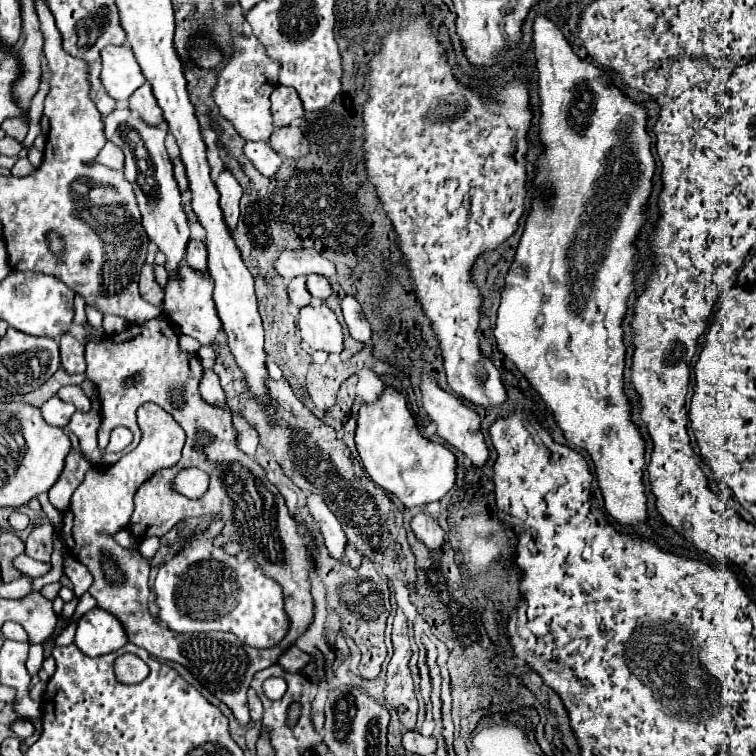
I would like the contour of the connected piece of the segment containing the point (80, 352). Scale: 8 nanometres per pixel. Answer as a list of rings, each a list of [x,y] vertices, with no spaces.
[[[64,333],[60,337],[60,361],[66,373],[84,373],[86,361],[84,361],[84,343],[80,343],[70,333]]]

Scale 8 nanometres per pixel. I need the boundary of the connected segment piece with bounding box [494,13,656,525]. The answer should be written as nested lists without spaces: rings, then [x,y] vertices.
[[[542,13],[536,15],[534,19],[534,53],[536,53],[536,67],[540,73],[538,85],[540,85],[540,139],[546,147],[544,155],[538,159],[538,175],[536,175],[536,185],[550,187],[554,191],[554,197],[548,205],[542,201],[534,199],[532,201],[532,211],[526,221],[524,235],[520,239],[520,245],[516,249],[516,259],[514,265],[510,267],[506,275],[506,285],[502,291],[502,301],[498,307],[498,319],[496,319],[496,329],[494,337],[498,343],[498,349],[514,361],[514,365],[524,373],[524,377],[530,381],[530,385],[540,393],[540,397],[546,401],[548,409],[554,411],[554,419],[558,427],[564,431],[564,437],[570,445],[576,445],[584,451],[588,451],[592,463],[594,463],[594,473],[598,477],[604,501],[606,501],[606,511],[618,519],[624,525],[636,523],[646,519],[646,497],[644,497],[644,485],[642,485],[642,467],[644,467],[644,439],[638,429],[638,425],[632,423],[632,407],[630,399],[624,393],[624,367],[626,367],[626,345],[624,345],[624,329],[622,321],[628,313],[628,297],[634,293],[634,279],[638,273],[638,263],[640,263],[640,253],[636,247],[640,229],[646,223],[646,211],[648,211],[648,199],[652,193],[652,177],[656,171],[656,161],[652,157],[650,145],[652,139],[646,131],[648,125],[648,109],[630,99],[622,89],[618,89],[614,83],[610,83],[610,75],[606,75],[600,67],[590,65],[588,61],[580,59],[570,43],[564,39],[562,31],[554,25],[554,21],[546,19]]]

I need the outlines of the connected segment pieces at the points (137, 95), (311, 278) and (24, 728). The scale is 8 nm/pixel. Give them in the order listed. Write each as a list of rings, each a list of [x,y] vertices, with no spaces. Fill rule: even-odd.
[[[144,83],[138,91],[134,91],[134,95],[128,101],[128,107],[144,123],[150,123],[154,127],[158,127],[162,123],[162,111],[160,111],[160,107],[156,103],[156,97],[154,97],[148,83]]]
[[[308,275],[306,277],[306,287],[310,291],[312,297],[318,297],[318,299],[326,299],[332,295],[332,287],[330,287],[330,281],[322,275]]]
[[[14,721],[12,723],[12,731],[16,733],[16,737],[26,739],[26,737],[34,735],[34,725],[30,721]]]

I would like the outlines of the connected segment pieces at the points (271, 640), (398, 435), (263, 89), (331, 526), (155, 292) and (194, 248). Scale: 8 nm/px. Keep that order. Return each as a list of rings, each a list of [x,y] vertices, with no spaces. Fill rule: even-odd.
[[[206,535],[194,537],[172,561],[158,569],[154,593],[160,619],[180,633],[228,631],[250,647],[274,647],[282,641],[290,623],[284,611],[282,587],[268,579],[252,559],[238,563],[212,541]]]
[[[386,387],[376,403],[360,407],[356,447],[370,479],[382,489],[388,489],[404,507],[418,507],[440,501],[454,487],[454,453],[440,443],[424,439],[418,433],[416,421],[406,407],[406,399],[392,387]]]
[[[234,35],[232,55],[224,69],[216,75],[216,85],[212,89],[212,99],[218,105],[220,115],[234,125],[234,129],[248,141],[268,141],[272,135],[272,115],[270,115],[270,93],[278,87],[278,63],[266,53],[266,45],[258,37]]]
[[[308,493],[308,509],[310,515],[314,517],[314,521],[320,527],[320,533],[324,537],[326,549],[330,551],[330,555],[334,559],[342,559],[344,555],[344,543],[346,543],[346,535],[338,523],[338,519],[334,517],[334,513],[328,509],[328,505],[324,503],[324,499],[316,493]]]
[[[144,265],[142,267],[142,273],[140,273],[140,295],[144,301],[152,303],[152,305],[162,305],[162,299],[164,299],[164,293],[162,289],[158,287],[158,283],[154,281],[154,273],[152,273],[152,267],[150,265]]]
[[[190,241],[188,243],[188,251],[186,251],[186,259],[190,263],[190,267],[194,267],[194,271],[206,271],[206,247],[200,241]]]

